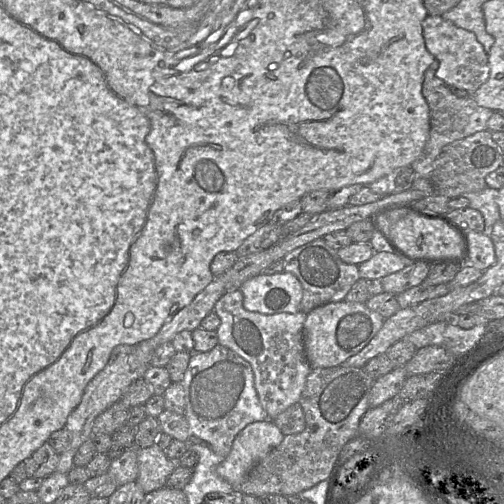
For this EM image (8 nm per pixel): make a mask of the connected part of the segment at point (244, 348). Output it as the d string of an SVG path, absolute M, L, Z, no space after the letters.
M239 288L227 290L216 302L214 311L220 318L220 326L216 330L218 342L250 363L255 388L268 419L274 420L289 406L299 402L311 371L303 342L303 326L307 314L301 311L262 314L246 310Z

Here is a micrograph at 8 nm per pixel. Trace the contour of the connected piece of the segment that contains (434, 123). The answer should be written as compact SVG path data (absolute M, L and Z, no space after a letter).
M435 59L424 73L422 95L429 106L430 131L425 147L419 157L411 164L416 177L430 178L433 163L444 146L476 132L487 130L487 122L493 112L489 108L479 106L473 97L458 97L442 79L436 76L439 62Z

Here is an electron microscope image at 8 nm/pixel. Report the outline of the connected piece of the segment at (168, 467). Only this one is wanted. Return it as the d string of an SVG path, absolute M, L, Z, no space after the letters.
M156 444L137 450L138 477L137 484L147 494L166 486L166 481L178 466L177 461L170 460Z

